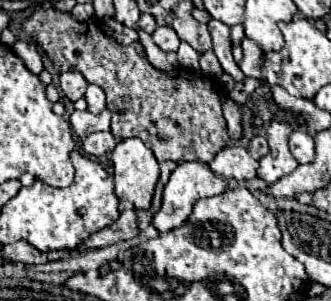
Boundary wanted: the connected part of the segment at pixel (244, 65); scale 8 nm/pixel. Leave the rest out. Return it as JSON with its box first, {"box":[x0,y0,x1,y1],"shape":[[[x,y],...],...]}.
{"box":[239,37,263,77],"shape":[[[249,37],[243,39],[241,47],[243,47],[243,59],[239,61],[239,69],[247,77],[261,77],[261,57],[263,57],[263,51]]]}

